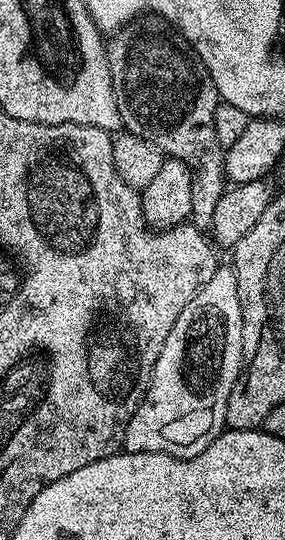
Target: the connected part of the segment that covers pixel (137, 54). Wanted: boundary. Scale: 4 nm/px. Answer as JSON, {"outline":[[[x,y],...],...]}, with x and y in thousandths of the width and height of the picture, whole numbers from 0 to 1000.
{"outline":[[[481,31],[439,41],[425,50],[435,52],[421,59],[411,56],[389,67],[396,72],[375,74],[372,85],[379,126],[432,241],[505,257],[530,272],[551,272],[565,287],[632,294],[656,302],[663,311],[688,313],[712,298],[716,285],[758,265],[751,209],[765,178],[737,135],[698,102],[660,85],[642,65],[607,56],[579,37],[558,31]]]}

